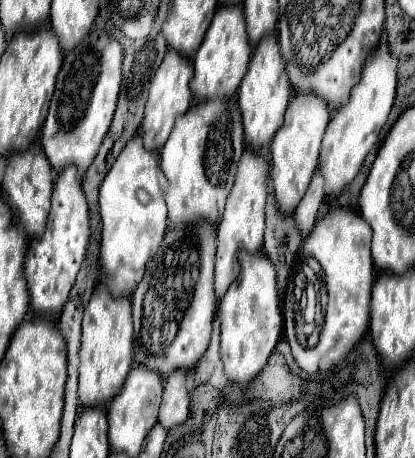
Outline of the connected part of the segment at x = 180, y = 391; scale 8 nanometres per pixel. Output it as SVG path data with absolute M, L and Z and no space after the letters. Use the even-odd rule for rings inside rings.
M176 370L166 378L164 396L160 406L160 424L168 430L182 424L188 416L190 390L188 390L188 372Z

